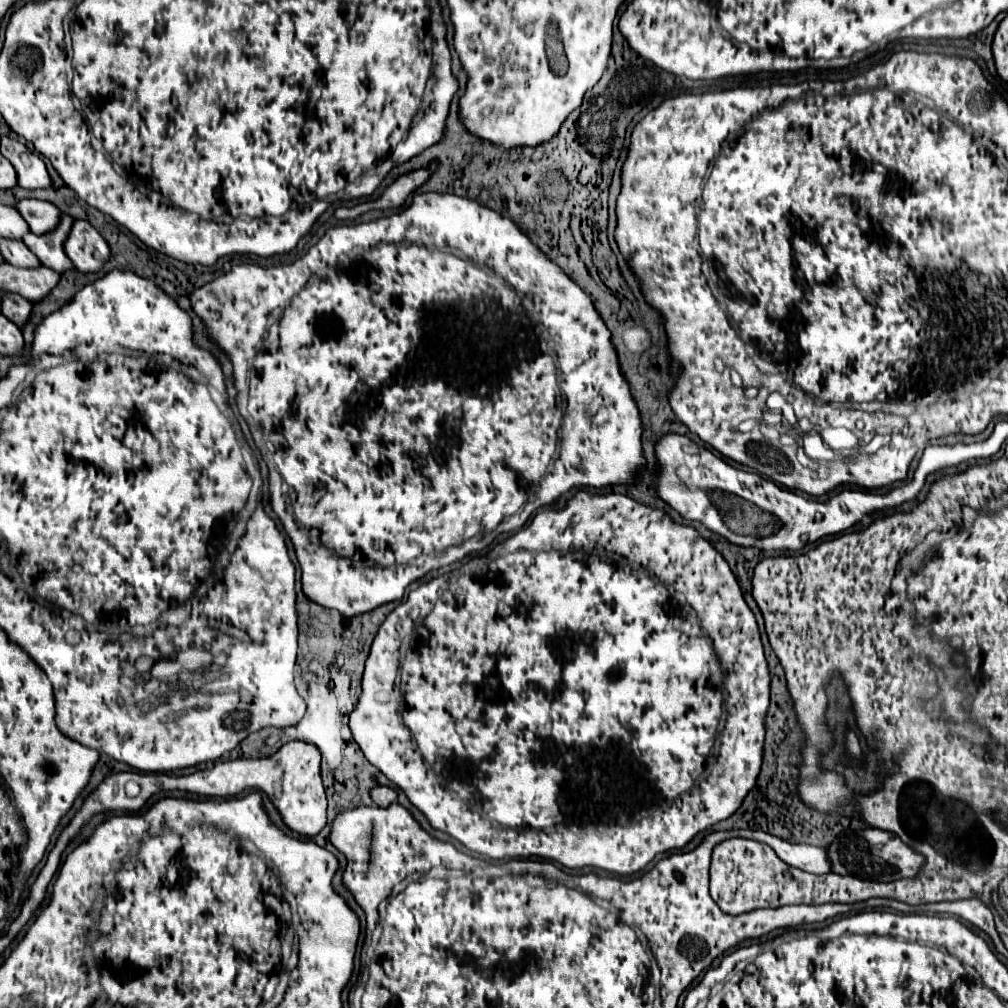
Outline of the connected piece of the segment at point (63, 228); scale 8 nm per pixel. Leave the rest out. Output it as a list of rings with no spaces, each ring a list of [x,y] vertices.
[[[63,214],[63,222],[59,224],[59,228],[57,228],[55,232],[49,232],[49,236],[27,234],[27,236],[23,238],[23,242],[39,256],[39,260],[41,260],[45,266],[49,266],[49,268],[53,268],[55,272],[63,274],[63,272],[67,272],[67,270],[73,268],[73,262],[69,260],[69,256],[65,254],[65,248],[63,248],[65,240],[67,240],[67,236],[69,236],[69,232],[71,232],[73,222],[75,222],[75,218]]]

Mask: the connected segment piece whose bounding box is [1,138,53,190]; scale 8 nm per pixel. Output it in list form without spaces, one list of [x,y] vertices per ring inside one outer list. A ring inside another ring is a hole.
[[[1,138],[1,154],[17,170],[19,186],[35,190],[35,188],[49,188],[53,184],[45,162],[37,154],[33,154],[23,142],[13,138]]]

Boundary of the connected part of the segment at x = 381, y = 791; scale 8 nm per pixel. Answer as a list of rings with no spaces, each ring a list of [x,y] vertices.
[[[377,786],[377,788],[371,790],[371,798],[373,798],[373,802],[377,806],[385,808],[385,806],[389,806],[389,804],[393,804],[397,800],[397,792],[393,788],[389,788],[389,786]]]

